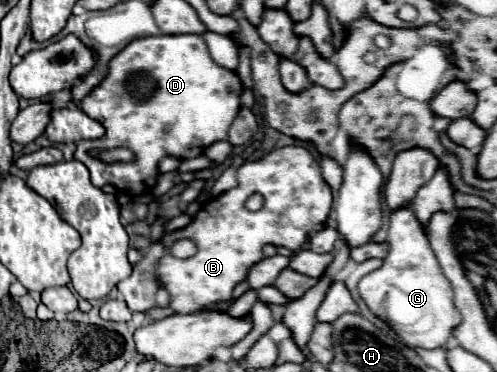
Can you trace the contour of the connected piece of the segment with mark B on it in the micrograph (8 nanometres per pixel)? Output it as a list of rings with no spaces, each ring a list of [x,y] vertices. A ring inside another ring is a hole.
[[[284,146],[284,148],[272,150],[258,162],[242,164],[238,168],[238,186],[236,188],[206,202],[186,228],[174,230],[164,236],[164,256],[158,262],[156,276],[160,276],[160,282],[170,292],[170,308],[174,312],[186,314],[186,312],[198,312],[204,308],[212,308],[218,302],[232,300],[234,286],[246,278],[252,264],[256,264],[258,260],[264,258],[262,251],[264,244],[286,246],[292,252],[300,250],[304,240],[314,236],[314,232],[320,232],[322,228],[326,228],[330,210],[332,210],[332,188],[326,184],[326,180],[322,180],[320,162],[308,148]],[[252,192],[260,192],[264,196],[264,208],[258,212],[250,212],[244,208],[244,200]],[[182,238],[190,238],[196,244],[198,250],[192,258],[172,256],[172,252],[170,252],[172,244]]]

